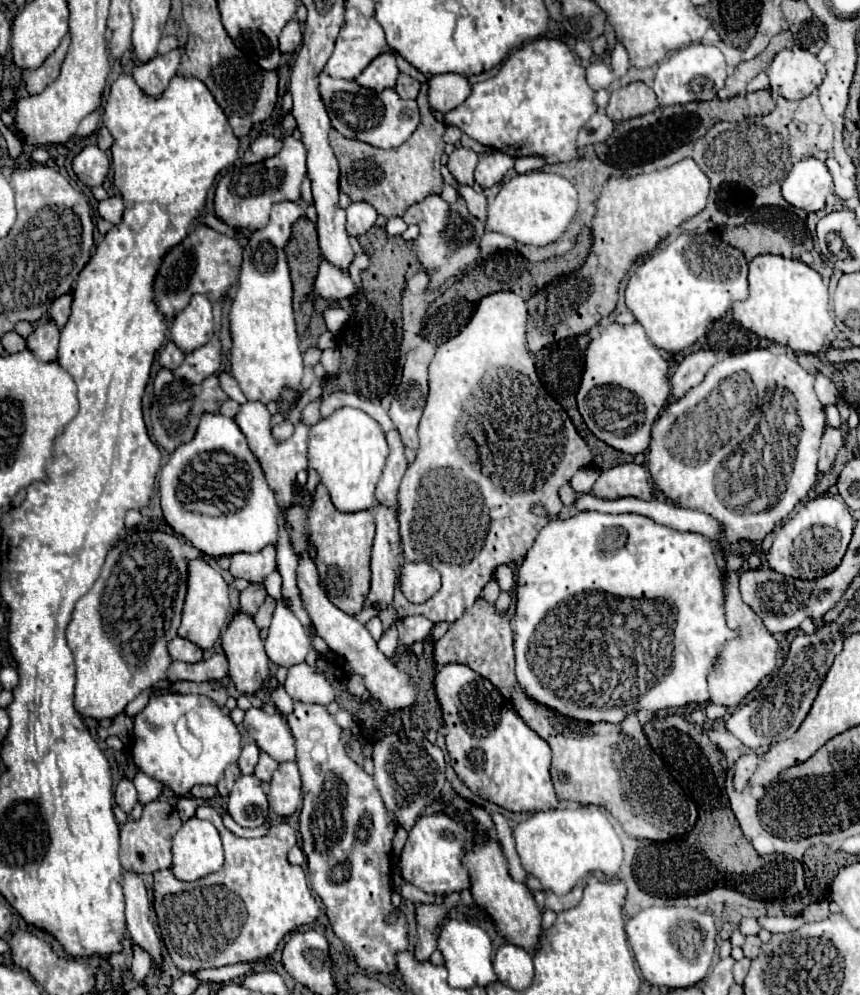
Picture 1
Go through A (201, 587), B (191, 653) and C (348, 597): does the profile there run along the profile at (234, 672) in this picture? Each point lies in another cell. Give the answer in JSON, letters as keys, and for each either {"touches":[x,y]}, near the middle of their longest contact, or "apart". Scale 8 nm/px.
{"A":{"touches":[225,628]},"B":"apart","C":"apart"}

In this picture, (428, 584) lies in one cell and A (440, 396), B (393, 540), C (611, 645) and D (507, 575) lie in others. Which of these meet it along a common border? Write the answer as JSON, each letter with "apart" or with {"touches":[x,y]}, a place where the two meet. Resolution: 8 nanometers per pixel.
{"A":{"touches":[433,594]},"B":{"touches":[397,572]},"C":"apart","D":"apart"}

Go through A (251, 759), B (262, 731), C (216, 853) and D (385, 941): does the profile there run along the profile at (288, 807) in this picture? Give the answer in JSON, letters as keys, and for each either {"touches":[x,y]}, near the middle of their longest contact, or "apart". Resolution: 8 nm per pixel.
{"A":"apart","B":{"touches":[286,761]},"C":"apart","D":{"touches":[301,783]}}

